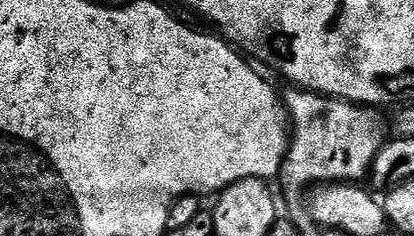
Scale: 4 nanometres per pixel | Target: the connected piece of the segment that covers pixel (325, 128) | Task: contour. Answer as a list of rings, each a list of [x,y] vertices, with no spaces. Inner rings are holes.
[[[292,90],[288,97],[283,97],[282,103],[290,121],[288,153],[284,155],[282,169],[284,192],[290,203],[298,203],[300,191],[311,189],[317,182],[360,182],[371,173],[374,158],[390,132],[389,125],[388,128],[384,125],[380,113],[383,111],[307,90]]]

